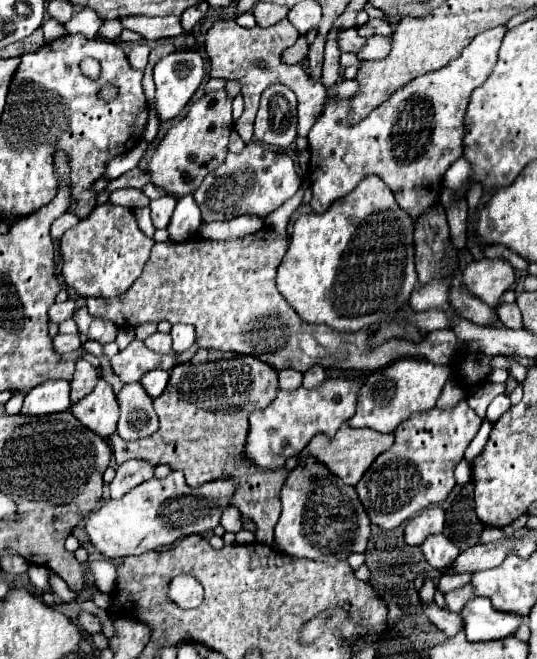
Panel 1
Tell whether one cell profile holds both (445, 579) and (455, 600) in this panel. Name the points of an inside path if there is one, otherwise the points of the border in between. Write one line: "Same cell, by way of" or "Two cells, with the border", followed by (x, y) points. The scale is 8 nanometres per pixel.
Two cells, with the border (445, 595), (448, 594), (448, 592), (453, 592), (454, 590), (463, 588), (466, 584), (469, 584)

